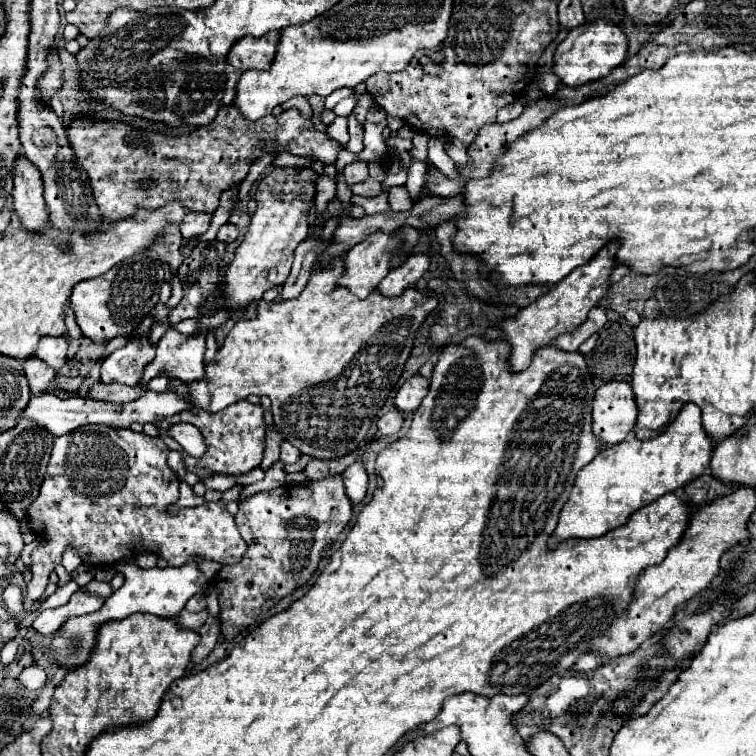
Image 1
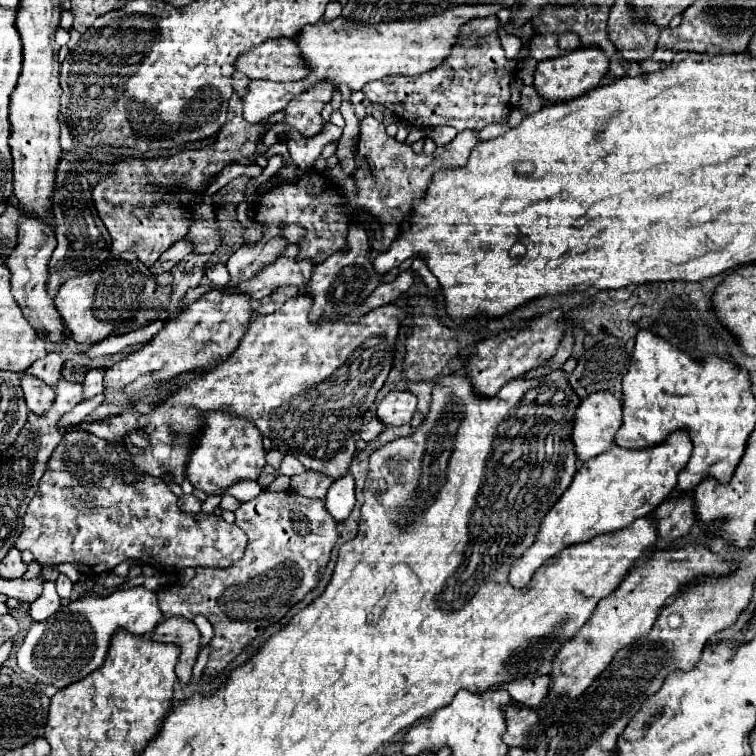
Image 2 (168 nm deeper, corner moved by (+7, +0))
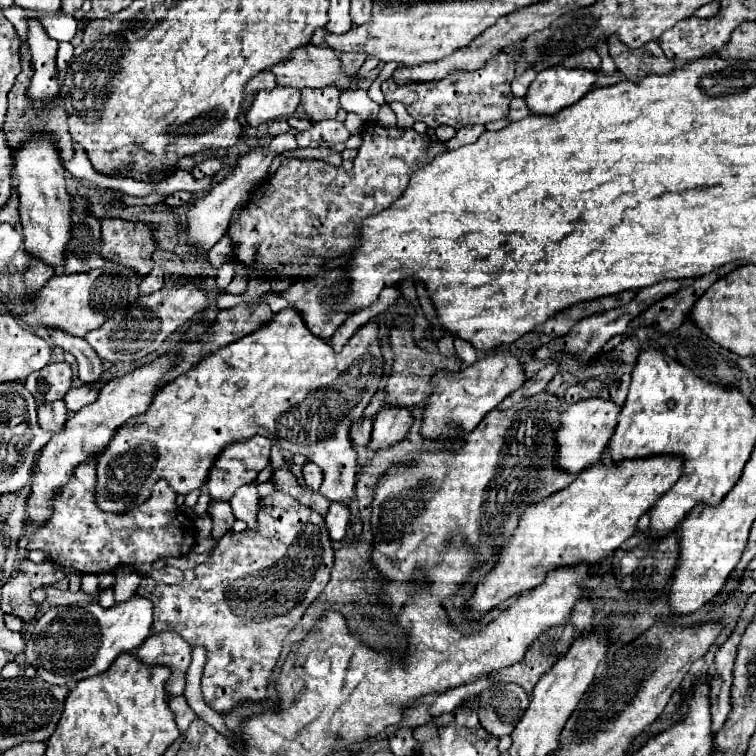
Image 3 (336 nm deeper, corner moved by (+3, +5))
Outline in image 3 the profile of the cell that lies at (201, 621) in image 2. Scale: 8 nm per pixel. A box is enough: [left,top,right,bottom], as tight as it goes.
[182,647,243,748]

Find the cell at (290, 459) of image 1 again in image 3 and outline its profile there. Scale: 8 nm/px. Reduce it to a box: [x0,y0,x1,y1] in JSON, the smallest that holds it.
[302,463,322,491]

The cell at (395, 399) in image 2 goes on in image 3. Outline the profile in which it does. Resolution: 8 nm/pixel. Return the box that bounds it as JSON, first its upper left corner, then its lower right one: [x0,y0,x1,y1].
[368,407,414,451]

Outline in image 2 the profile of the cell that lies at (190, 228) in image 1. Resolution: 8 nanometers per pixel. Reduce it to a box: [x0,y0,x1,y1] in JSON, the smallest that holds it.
[152,238,194,274]

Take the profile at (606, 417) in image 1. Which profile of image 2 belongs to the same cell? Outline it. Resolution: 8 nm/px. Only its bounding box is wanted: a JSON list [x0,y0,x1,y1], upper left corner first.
[572,390,622,462]

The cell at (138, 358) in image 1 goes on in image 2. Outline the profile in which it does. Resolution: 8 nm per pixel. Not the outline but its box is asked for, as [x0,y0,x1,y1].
[84,368,104,400]

